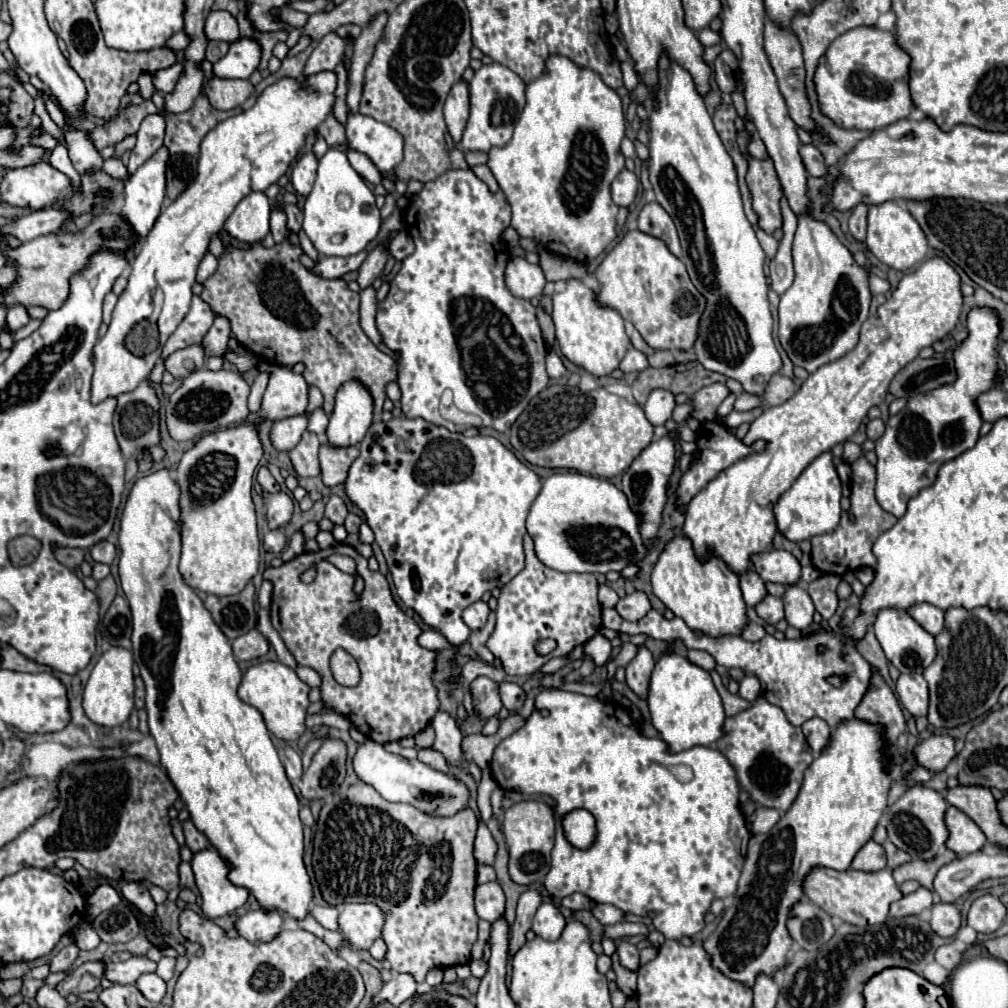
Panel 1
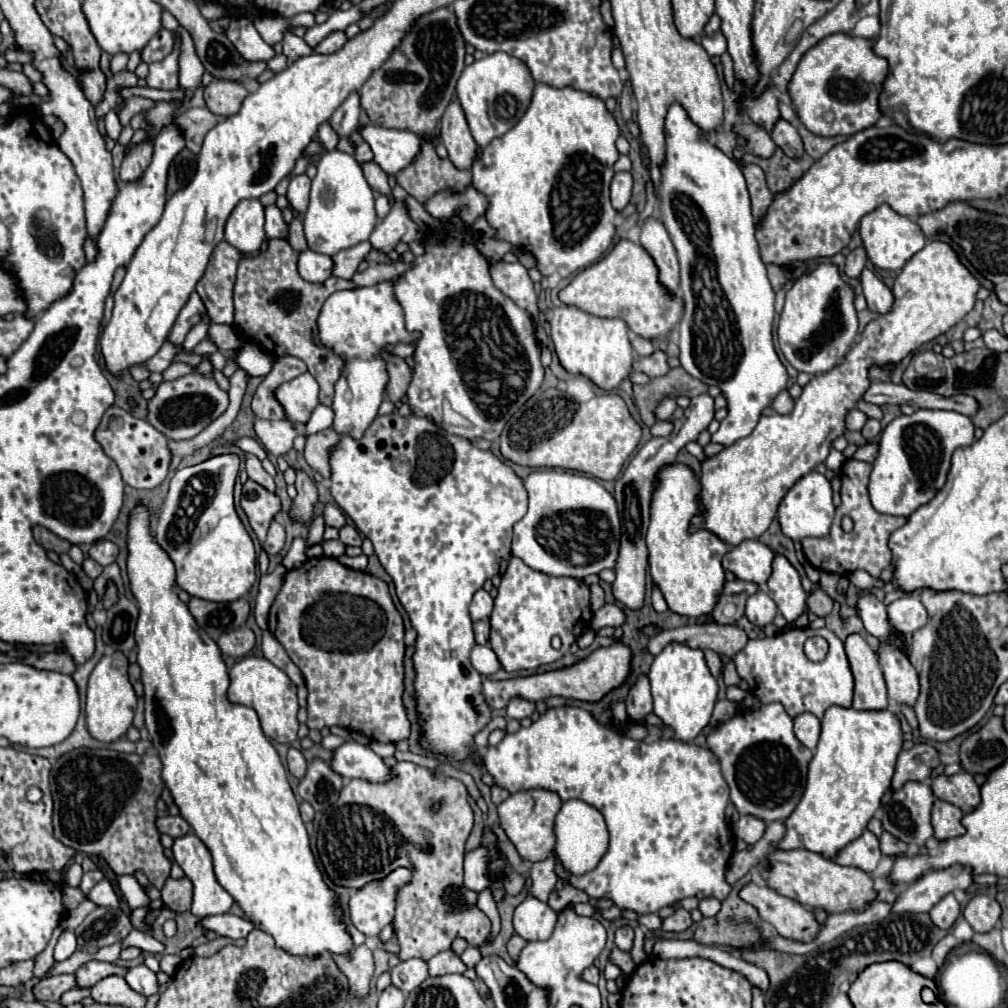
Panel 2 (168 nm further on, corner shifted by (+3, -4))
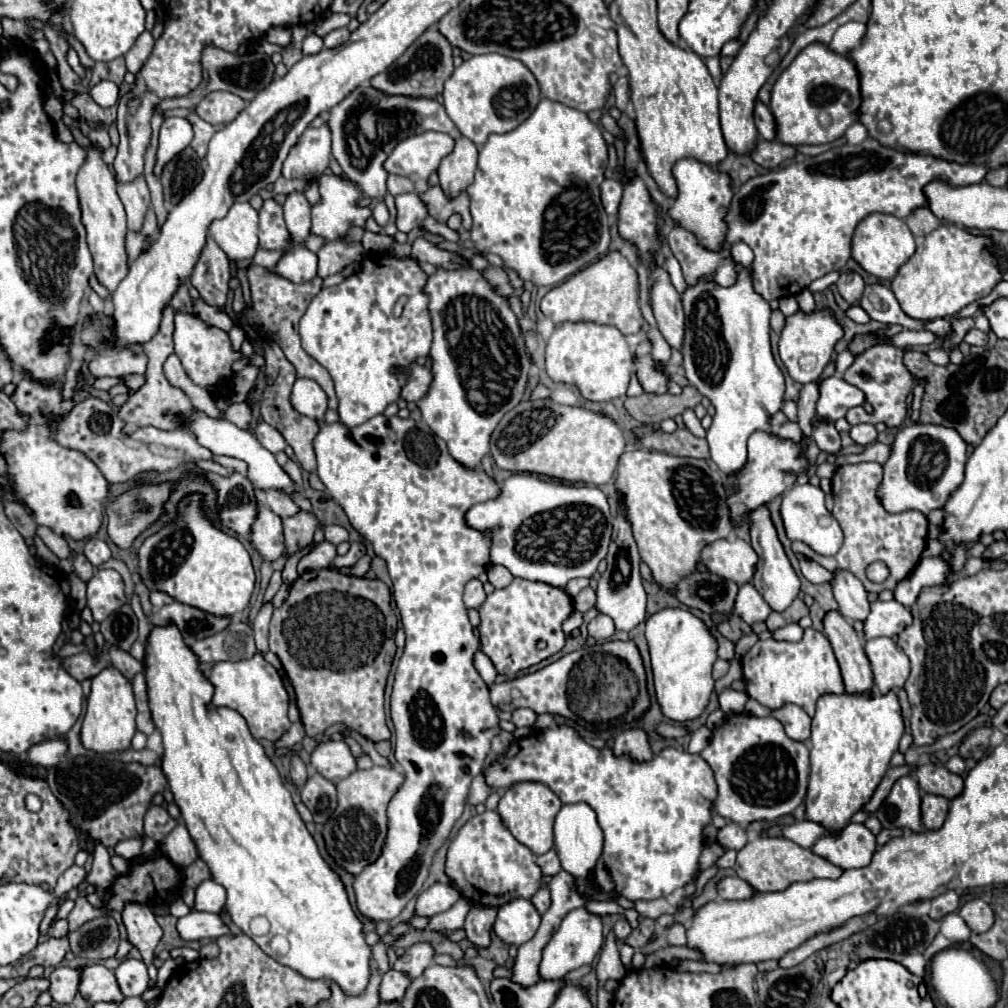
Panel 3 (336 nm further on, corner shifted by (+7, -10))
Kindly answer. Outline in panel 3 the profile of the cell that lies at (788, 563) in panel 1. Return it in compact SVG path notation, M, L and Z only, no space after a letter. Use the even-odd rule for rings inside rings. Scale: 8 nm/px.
M721 538L701 550L701 562L709 572L735 584L745 584L753 578L757 554L751 544L741 538Z

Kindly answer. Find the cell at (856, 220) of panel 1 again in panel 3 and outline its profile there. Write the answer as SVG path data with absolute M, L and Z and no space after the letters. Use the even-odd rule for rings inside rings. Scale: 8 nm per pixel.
M841 272L841 278L837 280L839 294L849 302L849 304L859 304L863 296L865 282L857 272Z

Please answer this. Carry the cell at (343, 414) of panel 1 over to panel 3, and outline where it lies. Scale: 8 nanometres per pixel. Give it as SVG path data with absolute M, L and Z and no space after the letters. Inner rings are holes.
M383 252L363 258L361 270L345 278L341 284L323 288L309 304L307 312L299 322L299 336L303 350L313 356L321 366L327 368L335 382L335 392L339 398L341 422L349 428L359 426L373 416L381 414L391 402L397 402L401 388L407 384L409 366L419 358L427 356L433 340L431 316L429 316L429 296L425 294L427 274L421 270L415 258L397 258ZM407 296L403 314L397 318L393 314L395 302Z

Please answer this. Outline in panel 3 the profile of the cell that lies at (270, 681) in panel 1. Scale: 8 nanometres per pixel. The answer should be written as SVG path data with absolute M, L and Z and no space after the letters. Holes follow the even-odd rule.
M257 652L253 658L237 660L237 662L217 662L211 666L207 680L215 688L209 708L219 708L219 706L235 708L245 718L255 740L265 738L265 740L275 742L283 732L289 730L289 726L291 726L291 722L287 718L289 698L287 698L285 686L279 678L277 670L263 658L263 654Z

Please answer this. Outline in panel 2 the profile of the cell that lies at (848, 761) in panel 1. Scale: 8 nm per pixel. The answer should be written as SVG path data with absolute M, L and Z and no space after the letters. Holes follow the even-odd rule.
M831 706L821 720L821 738L813 760L809 762L807 786L791 816L785 822L785 836L773 844L775 850L795 850L805 848L817 852L829 860L835 860L837 854L855 838L863 834L875 810L881 806L881 798L885 790L891 786L891 778L895 772L895 760L903 746L903 734L899 720L889 710L845 710L839 706Z

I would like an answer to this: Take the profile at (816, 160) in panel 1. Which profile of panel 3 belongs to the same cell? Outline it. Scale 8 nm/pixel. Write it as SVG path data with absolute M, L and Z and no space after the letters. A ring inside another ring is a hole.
M761 100L755 102L755 114L753 116L755 116L755 126L757 126L761 138L773 140L775 138L775 120L773 120L771 110Z

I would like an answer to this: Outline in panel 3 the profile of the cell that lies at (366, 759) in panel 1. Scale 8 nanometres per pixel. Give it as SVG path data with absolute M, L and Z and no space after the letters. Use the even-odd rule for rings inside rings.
M327 740L311 752L311 766L327 780L337 782L357 770L355 758L345 742Z

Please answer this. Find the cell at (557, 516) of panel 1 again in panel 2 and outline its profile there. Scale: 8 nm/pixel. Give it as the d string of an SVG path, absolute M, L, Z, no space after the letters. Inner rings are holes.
M543 470L529 474L529 478L525 480L525 488L529 492L529 510L525 518L515 524L513 556L521 558L533 570L545 572L549 576L585 578L589 574L599 574L605 568L615 568L621 538L619 512L615 498L595 478L565 470Z

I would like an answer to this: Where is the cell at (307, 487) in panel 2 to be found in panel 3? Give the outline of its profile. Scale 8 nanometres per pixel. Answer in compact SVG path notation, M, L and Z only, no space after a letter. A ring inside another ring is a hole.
M299 512L293 518L283 518L283 530L285 530L285 546L287 556L307 548L313 544L313 532L319 526L317 518L309 512Z

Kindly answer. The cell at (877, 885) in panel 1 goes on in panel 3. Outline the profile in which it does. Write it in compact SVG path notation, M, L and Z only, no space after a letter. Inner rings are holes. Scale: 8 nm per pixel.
M757 836L751 838L739 852L733 870L739 878L751 884L759 892L779 892L785 890L791 882L797 880L813 880L813 878L837 878L841 876L841 868L833 866L825 858L813 854L807 848L787 840L787 838L773 838L773 836Z

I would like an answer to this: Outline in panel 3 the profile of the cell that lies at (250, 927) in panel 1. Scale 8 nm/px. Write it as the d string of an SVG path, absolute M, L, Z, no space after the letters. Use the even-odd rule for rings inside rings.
M189 912L177 920L177 932L183 940L217 940L223 934L229 934L229 928L223 924L219 914L211 912Z

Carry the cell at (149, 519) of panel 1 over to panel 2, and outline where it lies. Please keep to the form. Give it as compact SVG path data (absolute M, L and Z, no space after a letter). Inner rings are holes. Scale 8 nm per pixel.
M137 504L129 512L127 576L131 594L139 606L135 640L137 664L141 666L141 682L145 688L145 728L163 762L161 778L165 786L179 806L181 816L213 856L217 882L235 898L257 928L275 938L279 948L295 956L319 956L323 950L339 954L349 952L353 942L341 922L341 910L335 906L337 896L327 888L317 870L309 848L309 836L299 816L299 804L287 782L281 758L263 734L257 712L227 700L229 672L221 650L195 622L187 604L177 596L175 566L153 536L151 512L145 504Z

